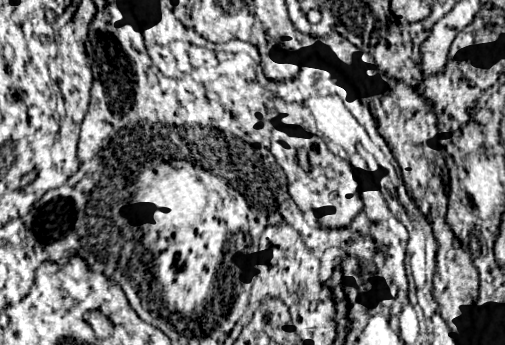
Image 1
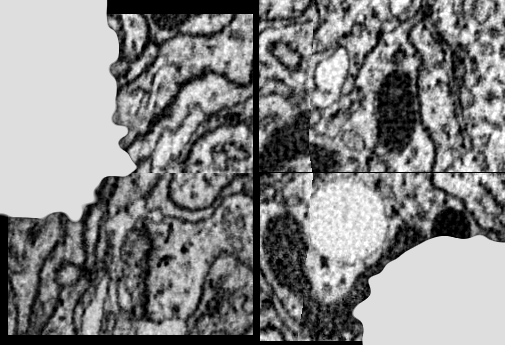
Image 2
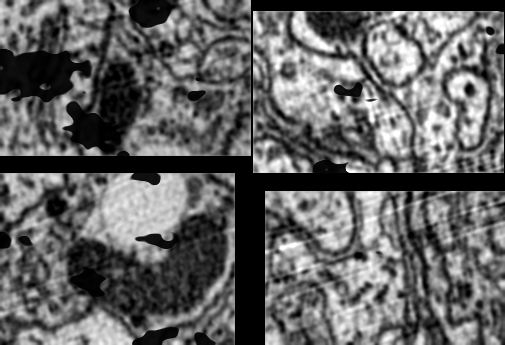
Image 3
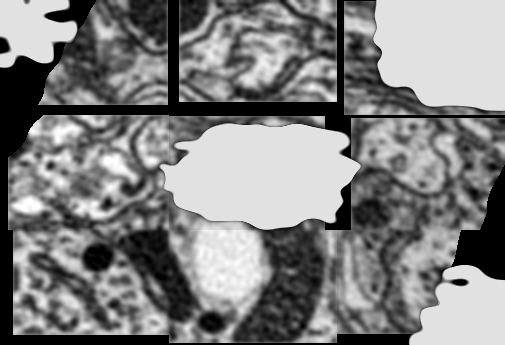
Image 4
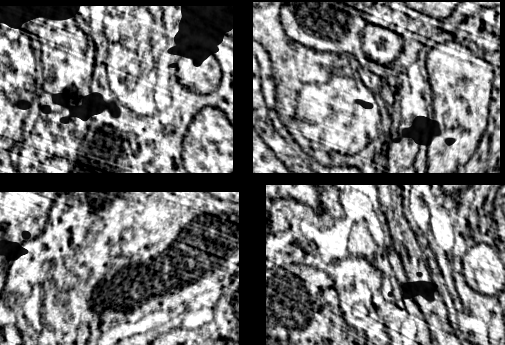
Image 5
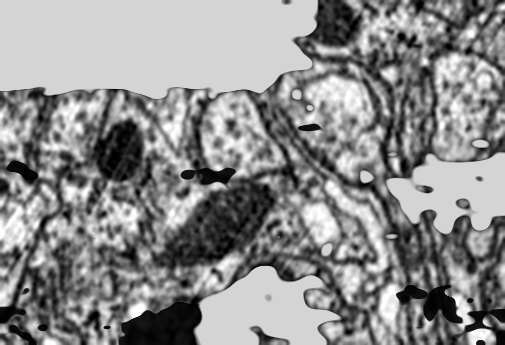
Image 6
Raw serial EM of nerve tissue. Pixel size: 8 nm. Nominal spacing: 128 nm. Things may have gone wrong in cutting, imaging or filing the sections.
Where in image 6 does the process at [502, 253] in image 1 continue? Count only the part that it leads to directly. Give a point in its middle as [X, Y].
[479, 240]

